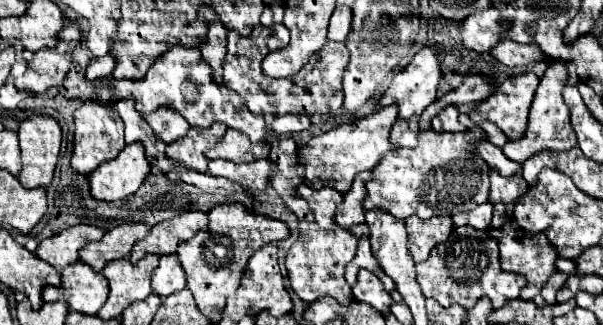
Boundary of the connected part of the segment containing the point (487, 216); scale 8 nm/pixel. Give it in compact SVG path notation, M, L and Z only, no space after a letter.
M482 203L468 213L458 213L458 215L452 217L454 227L470 225L470 227L476 227L476 229L488 229L490 219L492 219L492 203Z

